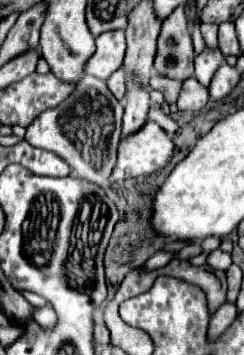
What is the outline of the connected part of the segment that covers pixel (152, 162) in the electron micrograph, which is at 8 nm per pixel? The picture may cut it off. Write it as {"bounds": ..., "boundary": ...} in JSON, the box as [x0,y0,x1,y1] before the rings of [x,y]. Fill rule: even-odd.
{"bounds":[111,121,173,183],"boundary":[[[147,121],[139,131],[121,137],[117,149],[117,163],[111,173],[111,183],[127,177],[151,175],[165,167],[173,155],[171,137],[155,123]]]}

